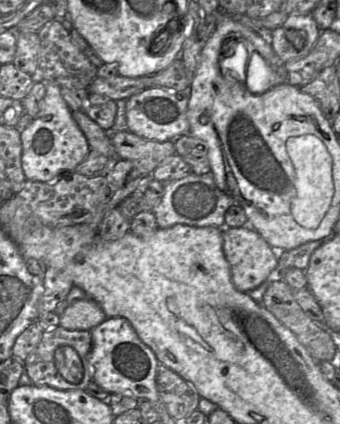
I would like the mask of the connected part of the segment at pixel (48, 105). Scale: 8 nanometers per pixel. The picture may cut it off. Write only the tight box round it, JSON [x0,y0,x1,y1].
[21,82,91,182]

